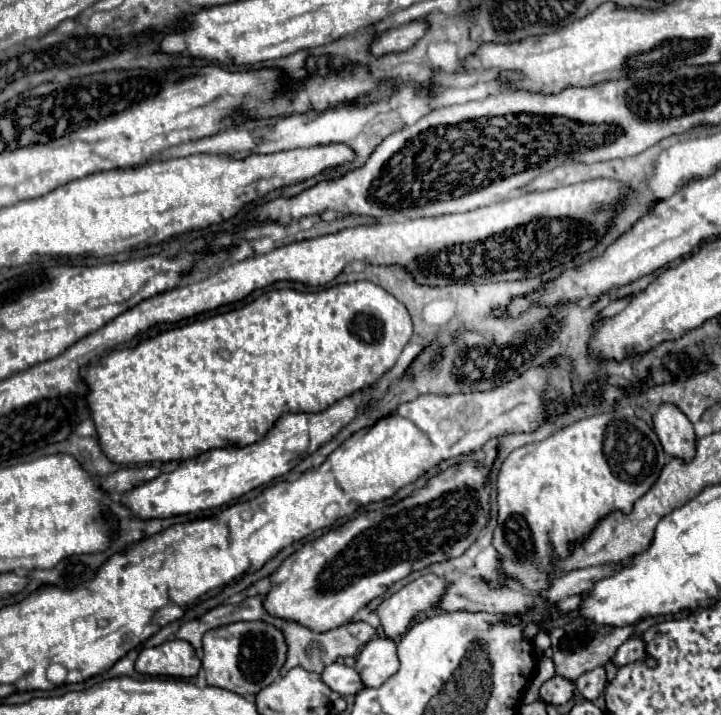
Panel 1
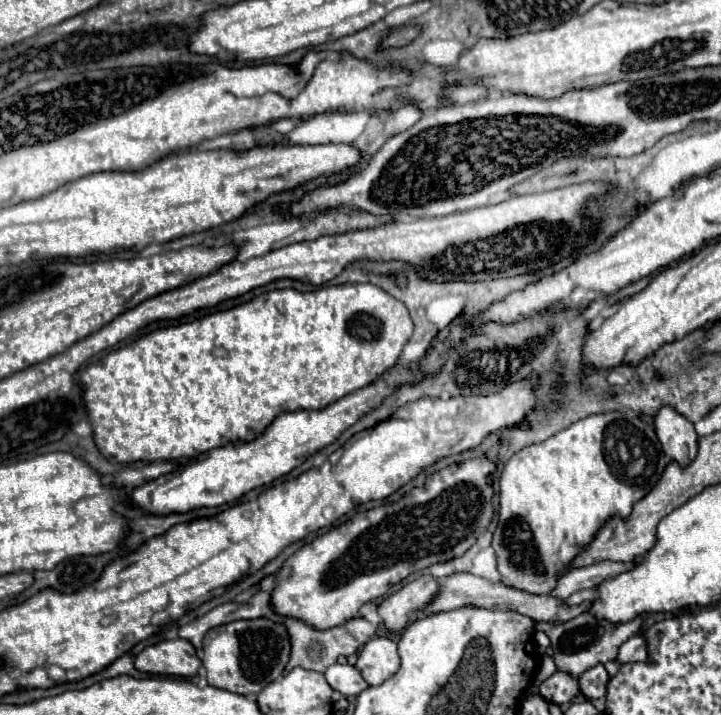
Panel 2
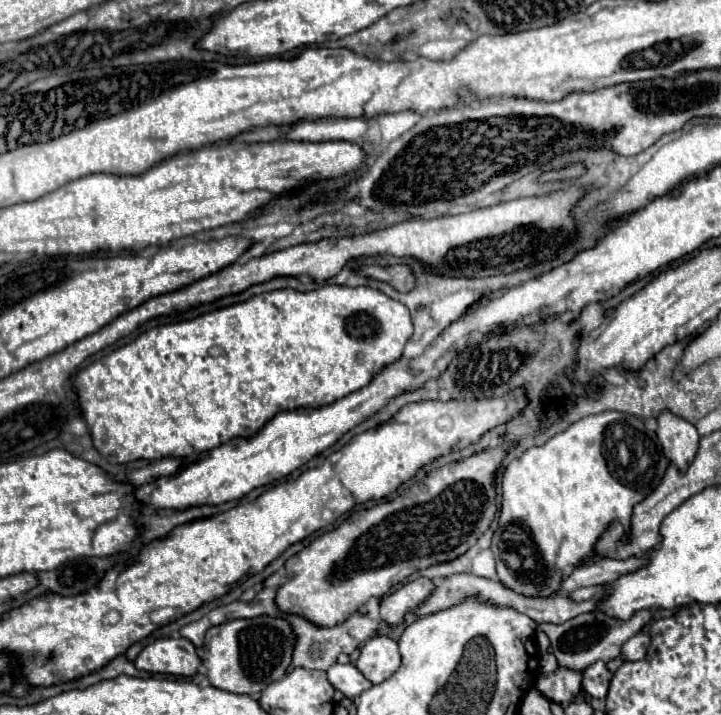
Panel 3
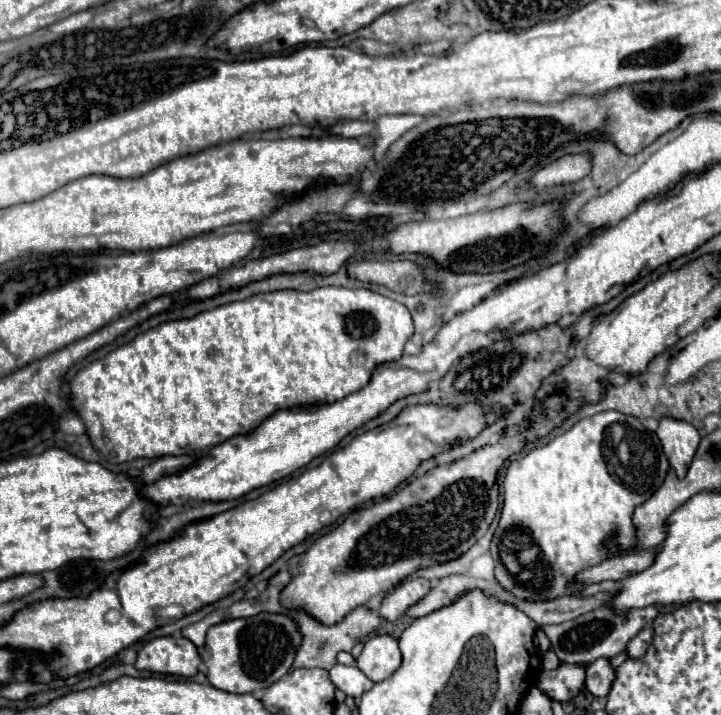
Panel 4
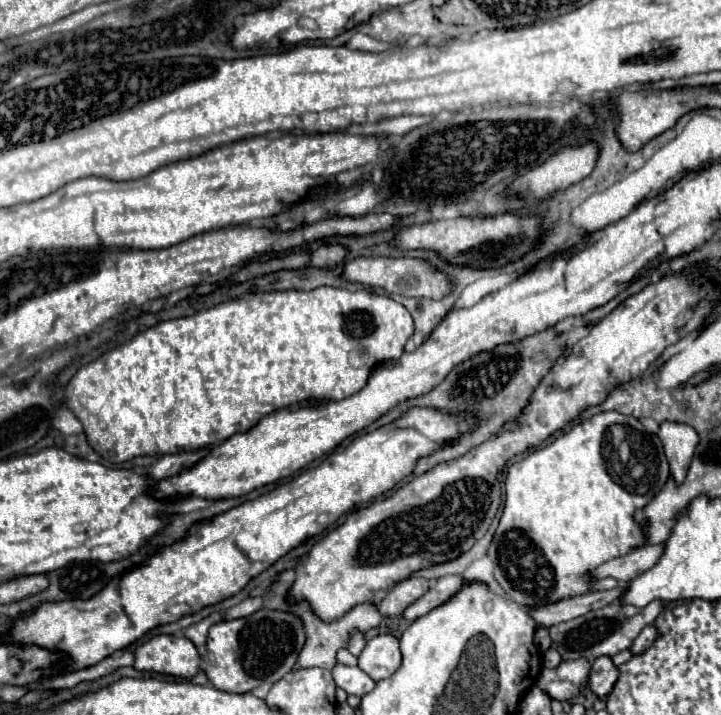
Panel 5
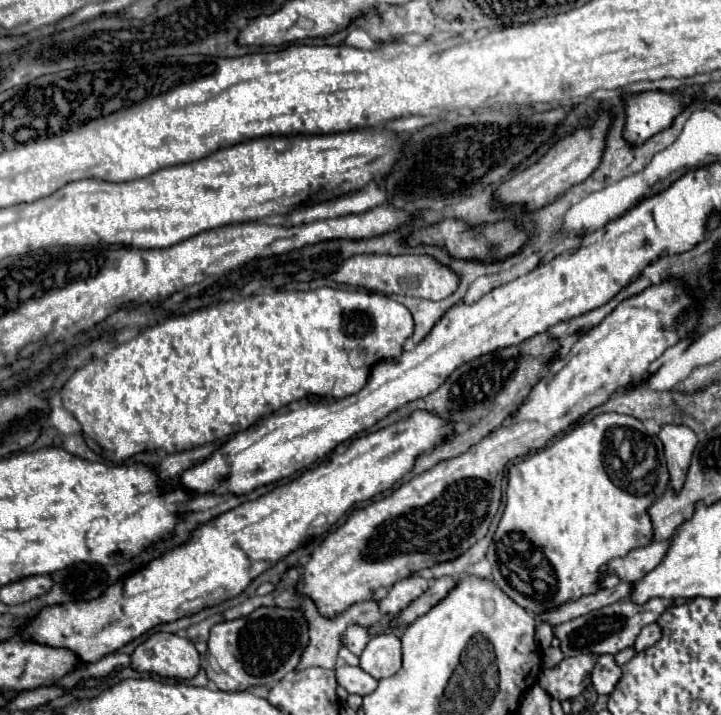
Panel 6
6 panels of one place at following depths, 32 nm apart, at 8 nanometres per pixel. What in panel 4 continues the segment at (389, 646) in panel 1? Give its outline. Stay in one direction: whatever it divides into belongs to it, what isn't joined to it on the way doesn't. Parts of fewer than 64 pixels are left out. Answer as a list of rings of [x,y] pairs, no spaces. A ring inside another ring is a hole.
[[[384,634],[374,636],[364,644],[362,654],[358,656],[356,666],[374,682],[390,678],[400,668],[400,650],[398,640]]]

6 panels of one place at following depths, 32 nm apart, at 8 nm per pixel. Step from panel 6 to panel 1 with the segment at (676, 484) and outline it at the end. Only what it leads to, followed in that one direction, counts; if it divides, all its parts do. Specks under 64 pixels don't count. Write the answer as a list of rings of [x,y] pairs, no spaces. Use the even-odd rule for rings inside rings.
[[[662,404],[654,414],[654,432],[668,456],[690,462],[696,456],[696,434],[692,422],[672,404]]]

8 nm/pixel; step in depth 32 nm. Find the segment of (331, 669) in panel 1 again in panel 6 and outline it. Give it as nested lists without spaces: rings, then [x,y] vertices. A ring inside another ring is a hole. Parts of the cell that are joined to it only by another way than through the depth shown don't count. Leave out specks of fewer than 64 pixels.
[[[354,666],[336,668],[336,678],[338,684],[344,686],[350,694],[360,694],[360,696],[368,696],[378,686],[378,680],[374,680],[362,668],[354,668]]]

